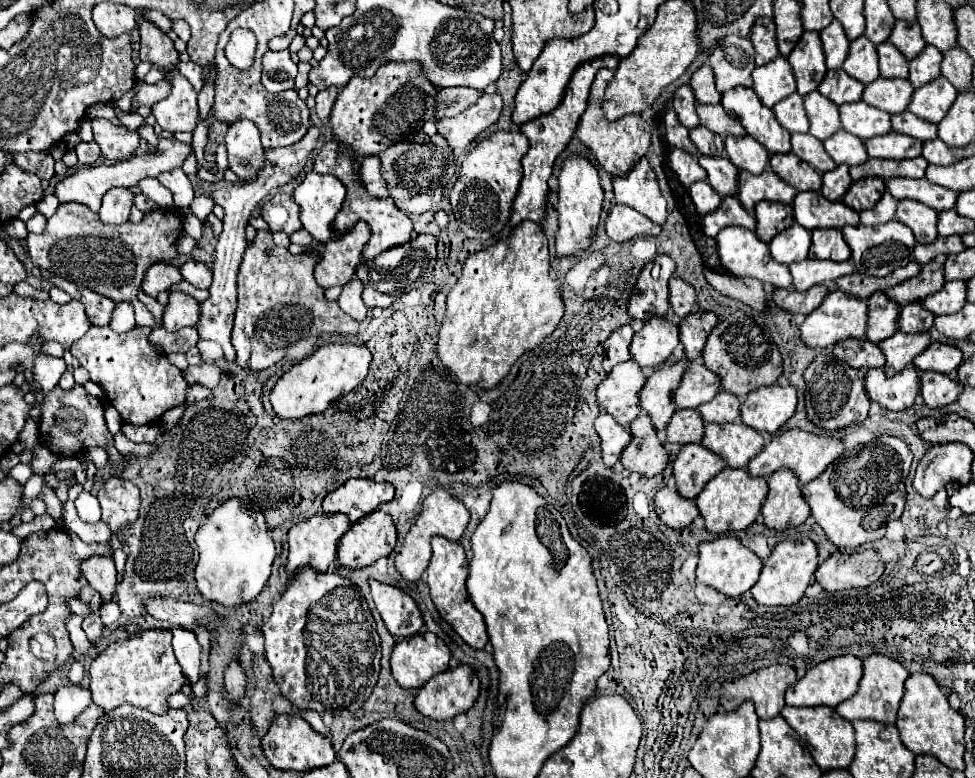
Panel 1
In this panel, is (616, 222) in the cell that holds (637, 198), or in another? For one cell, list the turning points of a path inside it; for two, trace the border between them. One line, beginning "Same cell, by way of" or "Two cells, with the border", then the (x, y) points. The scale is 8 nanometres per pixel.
Two cells, with the border (617, 203), (625, 204), (641, 212), (652, 220), (653, 223), (659, 224), (661, 227)

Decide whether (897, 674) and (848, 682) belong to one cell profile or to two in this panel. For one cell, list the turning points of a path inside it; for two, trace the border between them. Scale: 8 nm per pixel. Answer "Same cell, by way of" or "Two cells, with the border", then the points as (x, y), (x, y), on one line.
Two cells, with the border (836, 709), (838, 704), (848, 700), (848, 698), (852, 698), (858, 691), (858, 686), (863, 676), (863, 659)

